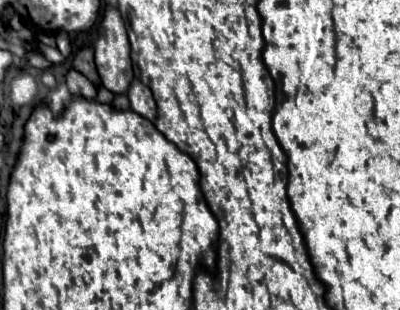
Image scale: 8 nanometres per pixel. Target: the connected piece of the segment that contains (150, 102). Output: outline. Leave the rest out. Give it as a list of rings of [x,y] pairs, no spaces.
[[[133,81],[127,97],[129,97],[131,109],[135,113],[139,113],[141,117],[145,117],[149,121],[155,121],[155,117],[157,117],[157,105],[155,105],[153,93],[151,93],[151,89],[147,85],[143,85],[141,81]]]

